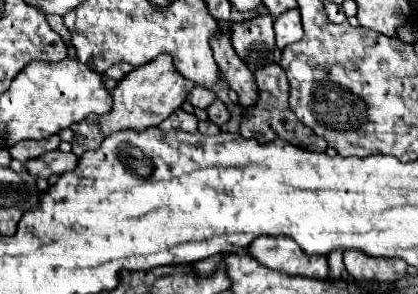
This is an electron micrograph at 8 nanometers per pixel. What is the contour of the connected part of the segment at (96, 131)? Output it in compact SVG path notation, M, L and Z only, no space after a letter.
M158 56L152 64L132 70L116 84L116 88L110 92L114 104L110 114L104 116L104 124L84 120L72 126L74 130L72 152L80 156L90 148L98 148L104 138L118 130L144 130L148 126L158 126L162 120L166 120L172 112L176 112L182 106L192 88L194 86L190 84L190 80L184 80L184 76L176 72L170 56Z

